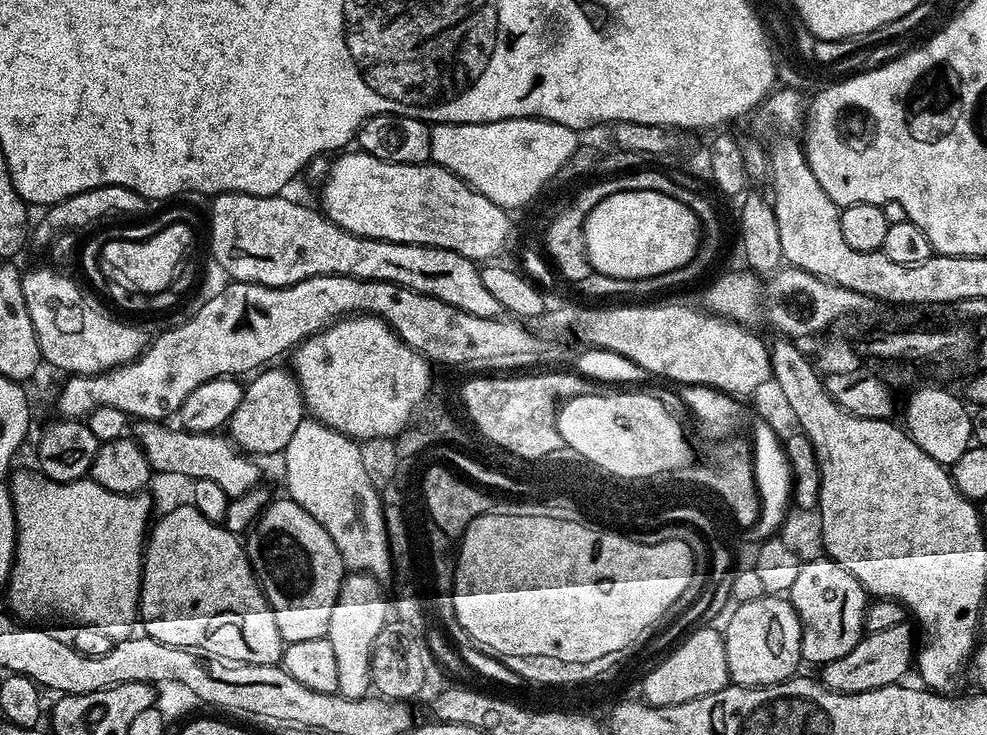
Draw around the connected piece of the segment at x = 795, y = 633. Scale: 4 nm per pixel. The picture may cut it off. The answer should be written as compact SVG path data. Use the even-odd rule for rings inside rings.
M765 594L754 602L736 604L728 625L723 625L724 645L726 646L726 662L728 663L728 678L731 683L745 684L747 688L761 688L767 684L777 684L790 680L797 675L800 655L800 623L798 614L792 608L792 601L784 596Z

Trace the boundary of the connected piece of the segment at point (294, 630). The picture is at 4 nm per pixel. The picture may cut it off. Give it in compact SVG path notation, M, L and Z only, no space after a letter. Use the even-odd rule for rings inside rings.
M291 498L283 499L273 499L252 524L246 551L260 589L274 610L281 638L293 644L327 636L330 610L334 610L346 565L327 530Z

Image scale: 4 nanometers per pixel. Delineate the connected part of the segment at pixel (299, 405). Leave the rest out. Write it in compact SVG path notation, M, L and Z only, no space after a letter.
M268 366L257 371L247 381L242 402L238 402L238 410L229 418L226 425L227 435L241 452L253 457L272 456L283 453L284 447L294 438L294 430L306 418L304 399L296 377L287 367Z

